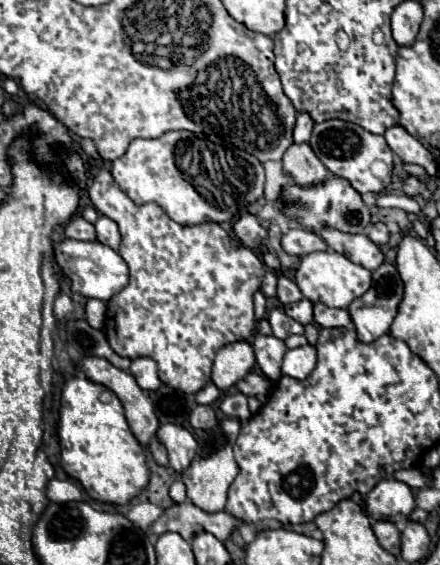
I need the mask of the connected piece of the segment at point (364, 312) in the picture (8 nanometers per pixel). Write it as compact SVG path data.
M382 264L378 270L372 272L370 290L364 296L356 298L348 306L352 324L354 324L354 330L356 330L356 338L360 342L374 342L376 338L386 334L390 324L392 324L392 320L394 320L394 316L396 316L400 300L402 300L402 280L398 276L398 270L396 270L394 264Z

